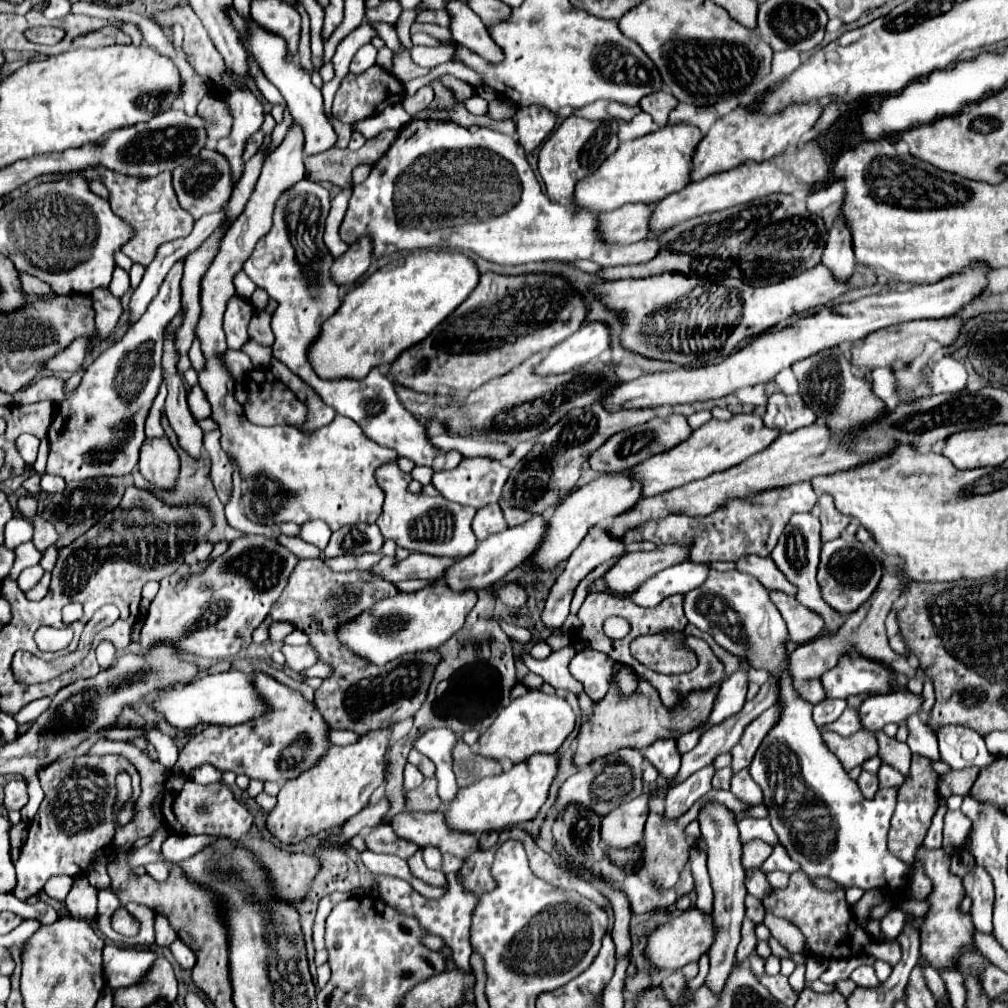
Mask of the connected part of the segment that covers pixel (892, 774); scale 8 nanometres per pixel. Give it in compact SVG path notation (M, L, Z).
M889 765L879 769L879 787L899 787L903 783L903 775Z

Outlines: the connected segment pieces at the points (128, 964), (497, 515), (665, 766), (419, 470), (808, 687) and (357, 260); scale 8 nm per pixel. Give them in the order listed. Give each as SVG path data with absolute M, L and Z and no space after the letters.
M107 945L103 949L103 969L107 985L125 987L141 981L145 971L151 969L157 955L153 951L121 949L117 945Z
M497 503L479 509L475 519L473 519L473 533L475 533L475 537L479 541L487 539L493 533L505 531L505 529L507 529L507 521L505 521L503 511L501 511L501 507Z
M661 739L649 747L645 747L643 757L659 771L661 777L671 783L677 777L677 771L681 767L681 755L677 751L675 739Z
M416 466L411 472L412 478L420 482L422 485L430 484L433 474L433 469L425 466Z
M809 679L809 681L801 683L797 687L797 693L801 695L801 699L805 699L811 705L817 705L817 703L821 703L821 699L825 699L825 691L823 691L823 685L821 685L821 679Z
M361 237L357 243L349 245L349 249L339 255L331 267L333 279L343 285L347 281L357 281L373 261L373 247L369 237Z

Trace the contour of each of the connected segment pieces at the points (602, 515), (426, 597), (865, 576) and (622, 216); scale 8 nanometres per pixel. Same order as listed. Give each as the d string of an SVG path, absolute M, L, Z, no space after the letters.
M605 473L605 475L599 475L597 479L593 479L591 483L587 483L585 487L581 487L579 491L571 493L565 501L561 501L555 507L553 515L549 517L547 535L533 555L535 565L539 565L541 569L551 569L559 561L567 559L573 553L573 549L581 543L581 539L587 535L589 527L611 525L615 515L623 515L625 511L633 509L633 505L637 505L637 501L641 499L641 491L643 491L643 487L637 479L633 479L633 475Z
M441 579L441 581L435 581L435 583L431 583L429 587L417 591L417 593L397 593L395 597L381 599L377 605L373 605L371 611L361 613L355 621L345 625L339 631L339 639L345 647L349 647L359 657L365 657L369 663L385 665L387 661L397 659L405 653L419 653L419 651L429 651L429 649L441 647L453 633L457 633L463 627L465 617L475 607L475 603L477 603L477 593L473 589L453 591L445 583L445 579Z
M843 537L823 543L817 581L821 585L823 599L839 613L857 611L861 607L861 603L865 603L873 595L873 591L877 589L881 575L883 575L883 569L877 563L873 551L865 543L849 541Z
M633 203L619 207L617 211L607 211L599 217L601 235L613 243L635 243L645 239L649 233L649 219L653 207L645 207L645 203Z

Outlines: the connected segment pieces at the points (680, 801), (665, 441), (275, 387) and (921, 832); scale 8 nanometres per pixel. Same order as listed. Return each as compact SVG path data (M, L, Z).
M707 765L705 769L693 773L689 779L685 779L681 785L675 785L667 791L665 797L665 819L677 819L683 813L689 811L689 807L707 791L711 791L711 777L713 777L713 765Z
M667 415L667 417L655 417L643 425L619 431L617 435L611 435L611 439L605 441L603 447L599 447L593 455L589 455L587 463L595 471L625 471L635 467L637 463L645 461L651 455L663 453L681 441L685 441L691 435L691 427L683 415Z
M253 369L247 375L245 415L255 425L293 425L305 423L305 405L263 369Z
M913 755L911 761L911 773L905 779L905 783L897 791L897 807L891 817L891 829L889 829L889 851L899 857L905 863L913 863L913 855L917 847L923 843L925 833L931 825L931 817L937 811L937 773L931 771L931 761Z

